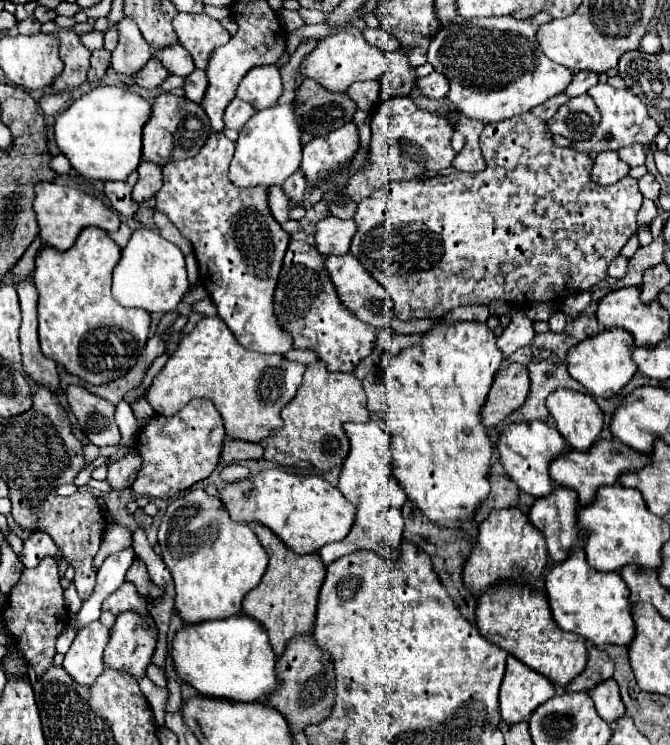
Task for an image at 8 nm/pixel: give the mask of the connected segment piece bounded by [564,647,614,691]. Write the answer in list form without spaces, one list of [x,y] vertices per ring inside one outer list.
[[[588,647],[588,663],[586,663],[586,669],[572,683],[568,683],[564,689],[566,691],[588,691],[598,681],[612,677],[612,671],[614,671],[612,659],[602,649]]]

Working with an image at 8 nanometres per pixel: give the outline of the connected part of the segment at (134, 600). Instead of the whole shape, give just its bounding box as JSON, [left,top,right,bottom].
[102,581,148,615]

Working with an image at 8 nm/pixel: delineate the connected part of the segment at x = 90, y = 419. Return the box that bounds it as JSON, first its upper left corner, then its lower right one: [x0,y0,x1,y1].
[66,385,120,447]

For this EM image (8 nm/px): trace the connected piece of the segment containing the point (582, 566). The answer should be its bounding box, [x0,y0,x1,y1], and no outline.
[546,549,636,647]

